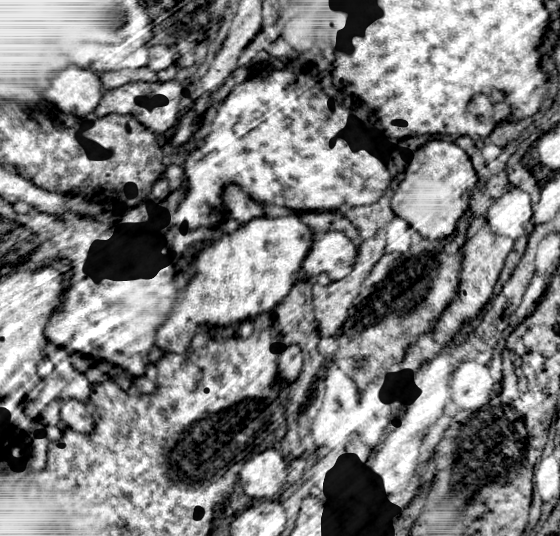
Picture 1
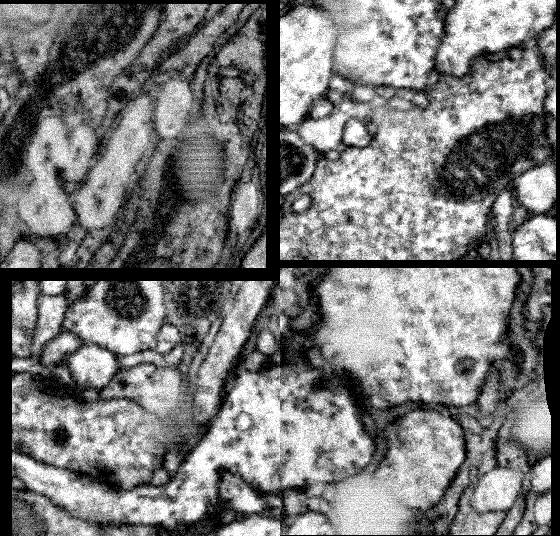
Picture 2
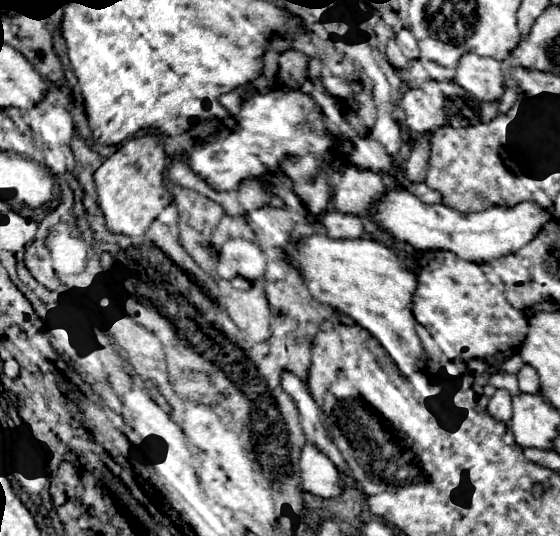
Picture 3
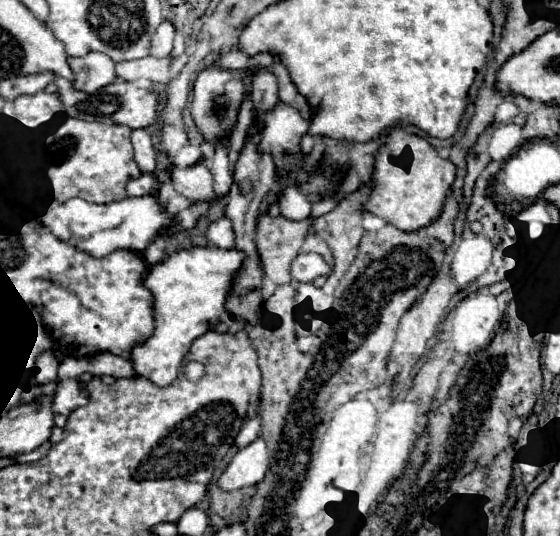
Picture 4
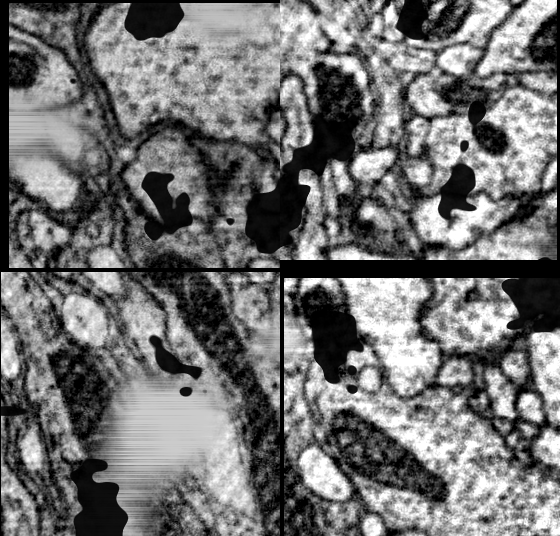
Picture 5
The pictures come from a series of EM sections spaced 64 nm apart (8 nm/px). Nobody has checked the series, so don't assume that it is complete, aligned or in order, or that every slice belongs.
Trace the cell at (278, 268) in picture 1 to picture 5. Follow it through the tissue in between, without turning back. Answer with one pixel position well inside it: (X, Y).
(385, 308)

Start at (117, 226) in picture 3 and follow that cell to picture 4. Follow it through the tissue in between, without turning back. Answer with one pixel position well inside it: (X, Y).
(411, 182)

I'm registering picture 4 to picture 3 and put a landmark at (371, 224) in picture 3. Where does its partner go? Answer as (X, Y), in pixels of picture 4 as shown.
(193, 228)

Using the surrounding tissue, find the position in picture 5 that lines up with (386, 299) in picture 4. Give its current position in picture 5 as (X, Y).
(174, 303)

